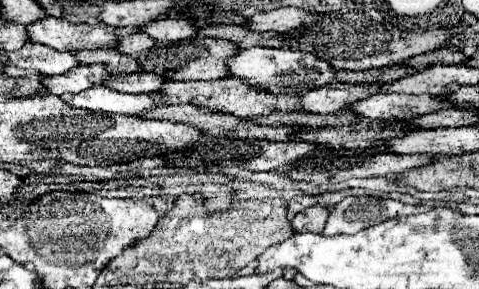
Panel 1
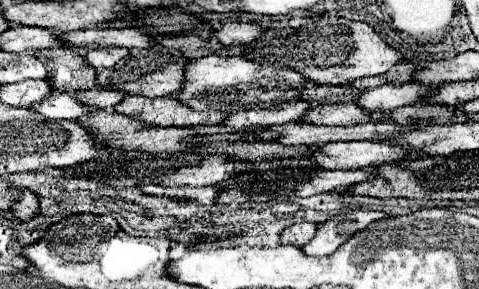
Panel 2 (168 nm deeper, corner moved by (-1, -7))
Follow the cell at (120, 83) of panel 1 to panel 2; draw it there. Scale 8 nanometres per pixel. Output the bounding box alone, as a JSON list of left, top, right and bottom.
[72,90,124,108]

